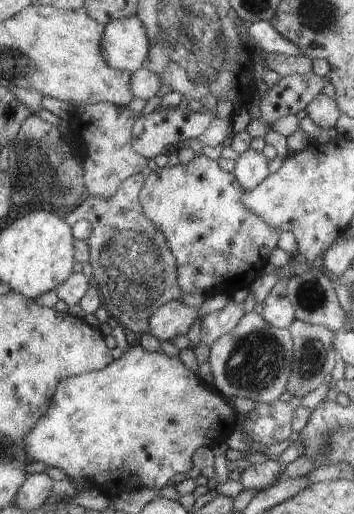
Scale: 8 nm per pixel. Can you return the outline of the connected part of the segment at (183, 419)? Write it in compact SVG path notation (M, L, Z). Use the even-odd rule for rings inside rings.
M140 345L130 346L126 352L122 354L119 359L112 360L106 367L100 368L98 371L86 372L80 375L68 376L59 382L58 389L55 391L54 399L51 401L51 406L47 409L42 418L36 422L36 425L28 432L28 435L23 439L24 445L27 448L28 463L35 461L42 461L48 466L61 467L67 473L71 480L80 478L95 479L98 483L108 485L110 481L121 482L123 485L116 487L116 489L142 489L154 488L161 490L170 481L178 480L192 469L192 456L194 452L202 445L218 444L218 441L226 440L234 431L238 415L234 411L232 417L232 406L224 401L224 397L212 393L208 387L202 387L200 391L200 381L198 377L180 361L180 356L170 357L165 352L160 351L150 352Z

